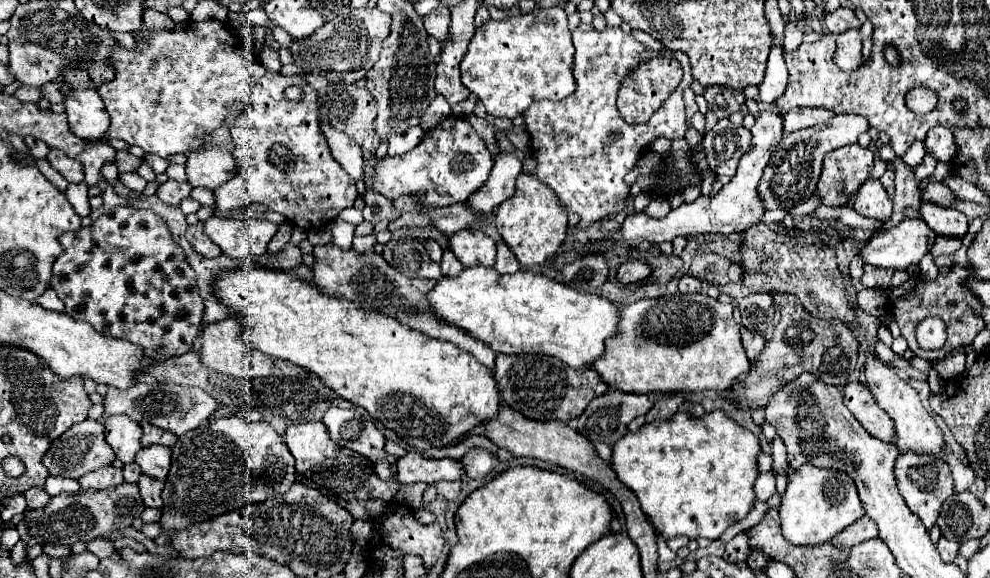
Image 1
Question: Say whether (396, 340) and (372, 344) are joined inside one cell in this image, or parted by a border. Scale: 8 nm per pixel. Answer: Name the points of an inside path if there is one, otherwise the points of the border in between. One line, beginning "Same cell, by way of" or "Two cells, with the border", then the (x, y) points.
Same cell, by way of (383, 342)

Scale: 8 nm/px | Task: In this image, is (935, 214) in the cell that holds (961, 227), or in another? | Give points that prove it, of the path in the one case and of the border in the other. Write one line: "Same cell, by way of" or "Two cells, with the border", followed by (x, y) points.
Same cell, by way of (942, 224)

